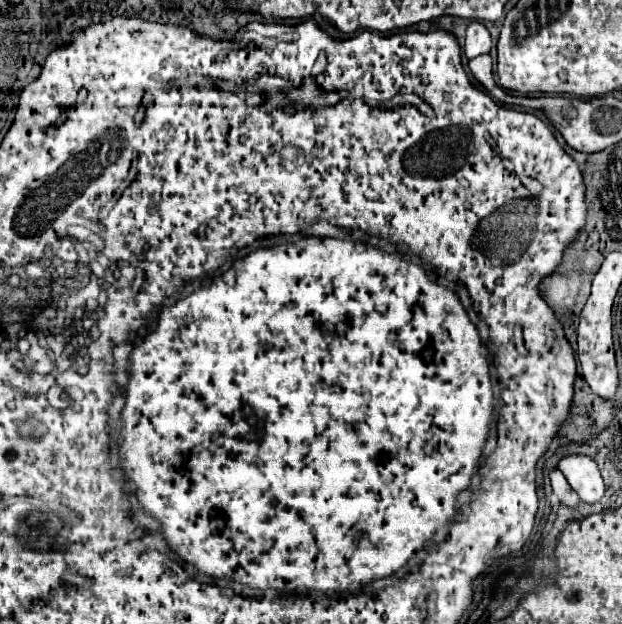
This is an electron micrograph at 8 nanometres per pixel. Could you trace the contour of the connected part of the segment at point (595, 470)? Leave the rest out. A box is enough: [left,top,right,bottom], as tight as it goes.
[557,455,605,503]

